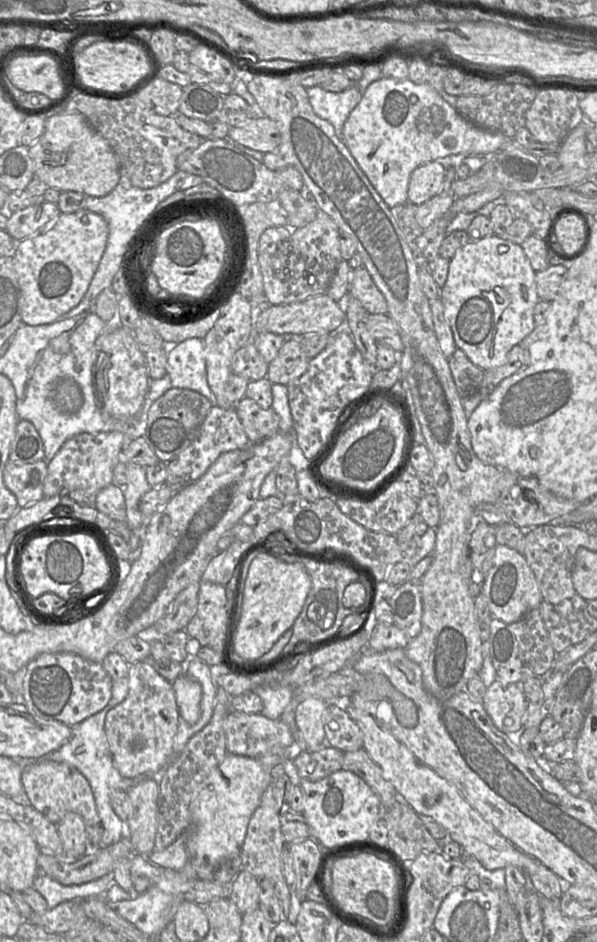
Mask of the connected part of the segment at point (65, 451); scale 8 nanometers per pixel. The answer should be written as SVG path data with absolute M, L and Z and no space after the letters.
M120 431L78 434L64 443L48 462L44 497L68 497L83 506L95 506L97 494L114 482L113 470L121 460L126 435Z

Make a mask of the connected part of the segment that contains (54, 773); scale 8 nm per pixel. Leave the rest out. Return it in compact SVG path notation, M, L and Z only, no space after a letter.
M40 759L23 770L21 782L30 806L56 825L68 812L79 814L84 821L90 847L101 846L103 826L97 813L93 792L88 780L75 767L49 759Z

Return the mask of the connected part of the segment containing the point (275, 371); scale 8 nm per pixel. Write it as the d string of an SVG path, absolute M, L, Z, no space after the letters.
M295 337L284 342L276 358L269 363L266 378L272 384L287 386L305 373L310 360L303 353L300 342Z

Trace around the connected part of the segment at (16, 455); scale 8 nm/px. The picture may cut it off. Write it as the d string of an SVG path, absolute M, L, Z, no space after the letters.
M19 420L10 446L9 462L31 464L43 459L44 445L39 433L31 422Z

